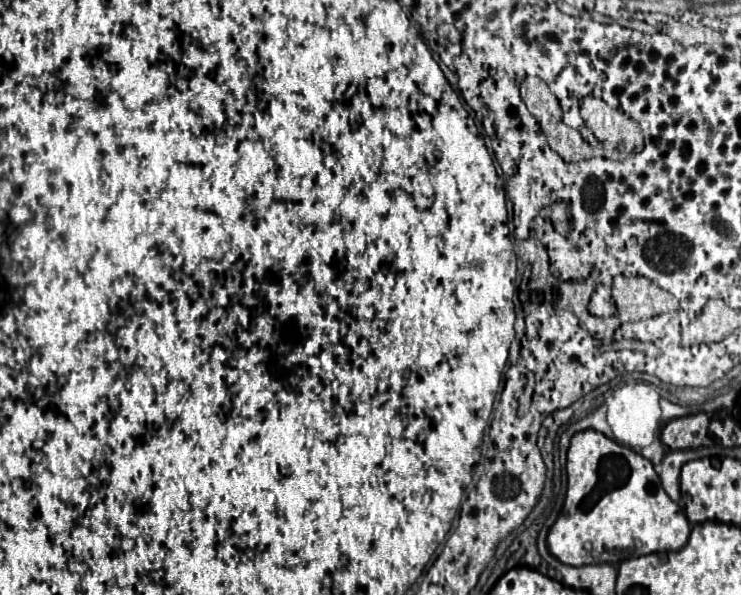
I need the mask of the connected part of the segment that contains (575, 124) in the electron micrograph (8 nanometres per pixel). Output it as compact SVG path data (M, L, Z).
M563 98L559 99L564 111L563 121L573 128L579 128L583 125L583 119L579 114L579 106L563 106Z

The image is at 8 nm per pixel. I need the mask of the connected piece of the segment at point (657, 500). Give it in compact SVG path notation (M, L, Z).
M593 429L579 431L577 435L573 435L567 451L565 503L547 535L547 547L555 559L571 567L581 567L585 563L619 565L623 559L663 551L679 551L687 543L689 531L689 521L683 509L667 497L667 493L661 487L659 475L645 457Z

